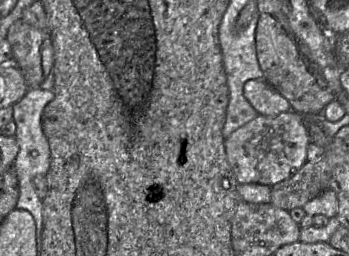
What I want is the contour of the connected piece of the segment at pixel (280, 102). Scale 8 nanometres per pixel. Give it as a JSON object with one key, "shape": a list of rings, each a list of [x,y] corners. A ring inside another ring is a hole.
{"shape":[[[248,80],[243,93],[259,115],[275,117],[291,110],[289,102],[265,80]]]}

